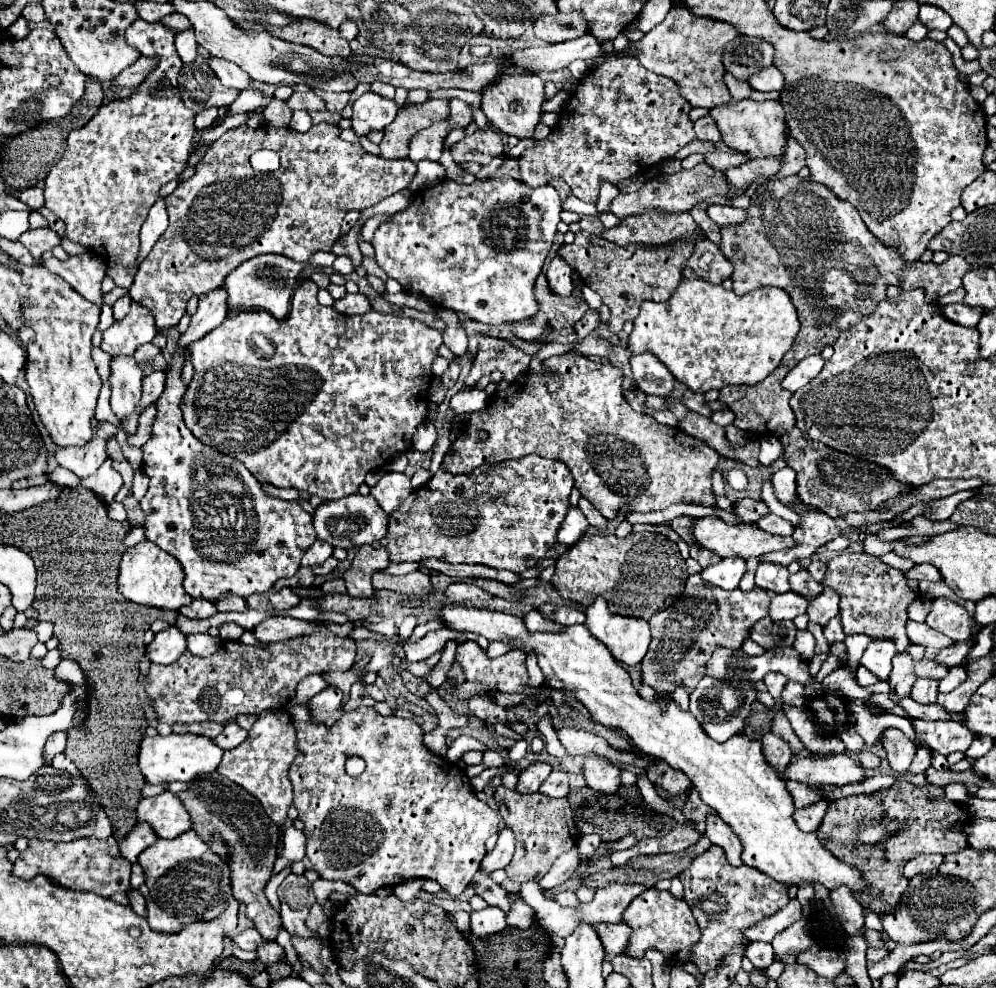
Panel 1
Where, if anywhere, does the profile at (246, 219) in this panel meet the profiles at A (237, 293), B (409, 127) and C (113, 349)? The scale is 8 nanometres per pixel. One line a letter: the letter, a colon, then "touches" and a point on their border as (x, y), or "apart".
A: touches (260, 255)
B: touches (393, 158)
C: touches (150, 310)

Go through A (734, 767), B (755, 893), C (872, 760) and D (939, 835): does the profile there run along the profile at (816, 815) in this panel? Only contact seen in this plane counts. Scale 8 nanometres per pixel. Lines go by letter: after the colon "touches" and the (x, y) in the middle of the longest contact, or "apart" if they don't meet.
A: touches (799, 827)
B: apart
C: apart
D: touches (823, 816)

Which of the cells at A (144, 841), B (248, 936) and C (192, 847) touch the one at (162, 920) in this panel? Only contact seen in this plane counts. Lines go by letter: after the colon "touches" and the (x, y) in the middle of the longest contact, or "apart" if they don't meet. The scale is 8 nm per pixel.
A: apart
B: apart
C: touches (165, 911)

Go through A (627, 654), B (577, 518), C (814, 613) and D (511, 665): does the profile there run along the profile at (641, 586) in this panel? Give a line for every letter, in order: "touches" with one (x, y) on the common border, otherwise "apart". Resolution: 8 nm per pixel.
A: touches (616, 613)
B: touches (578, 539)
C: apart
D: apart

